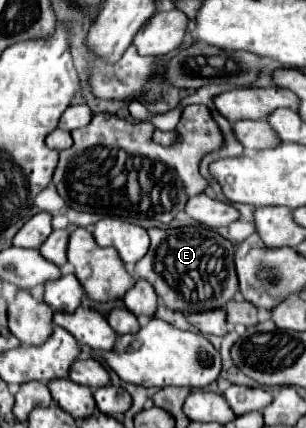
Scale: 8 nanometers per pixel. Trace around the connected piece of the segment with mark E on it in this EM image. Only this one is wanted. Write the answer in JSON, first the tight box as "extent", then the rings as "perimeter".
{"extent":[136,227,238,313],"perimeter":[[[208,227],[148,229],[152,245],[136,263],[136,277],[148,279],[162,303],[172,311],[200,313],[226,307],[238,293],[234,245]]]}

